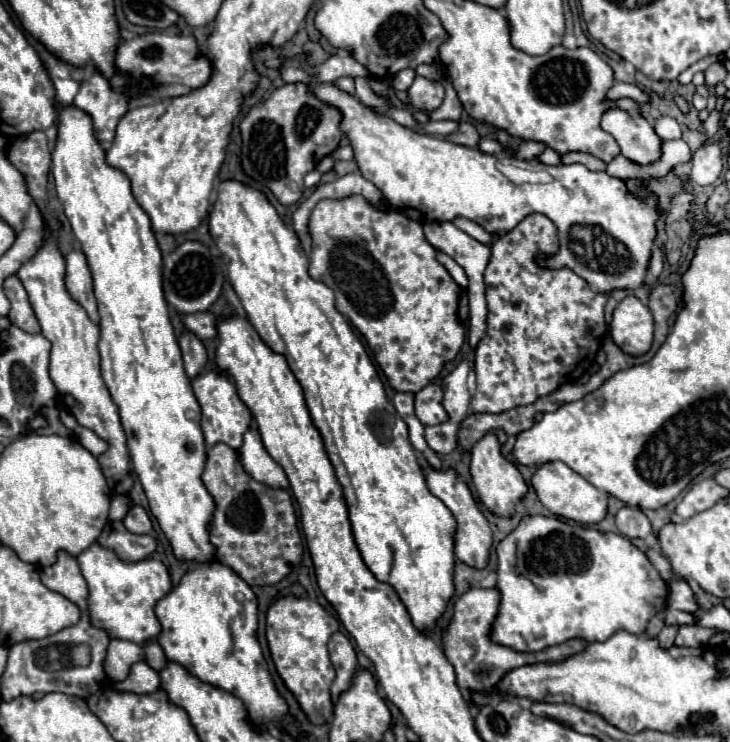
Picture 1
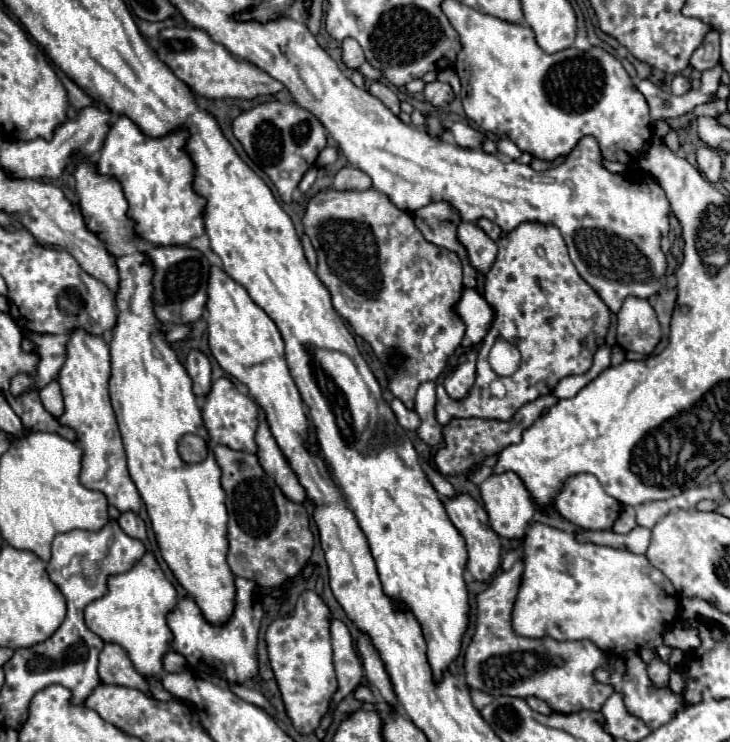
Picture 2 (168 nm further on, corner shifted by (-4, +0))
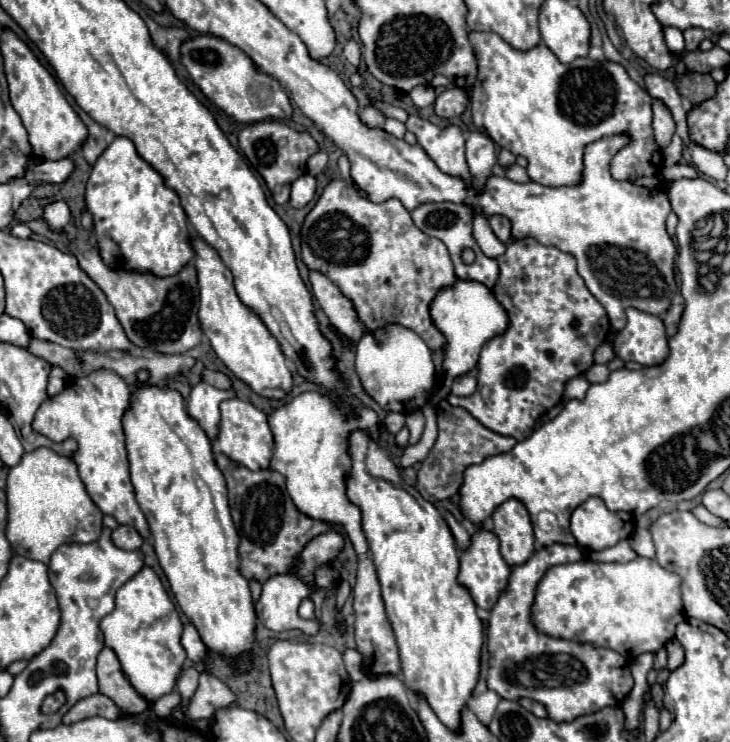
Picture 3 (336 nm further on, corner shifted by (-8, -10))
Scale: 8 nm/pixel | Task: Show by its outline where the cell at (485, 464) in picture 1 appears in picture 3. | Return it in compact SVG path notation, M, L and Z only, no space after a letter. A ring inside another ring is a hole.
M517 498L505 500L493 512L493 532L501 542L501 554L509 566L523 564L533 552L533 524L527 508Z

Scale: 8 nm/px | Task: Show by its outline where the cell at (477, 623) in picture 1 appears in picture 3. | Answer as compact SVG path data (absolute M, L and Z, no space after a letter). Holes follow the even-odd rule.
M553 544L535 552L525 564L513 566L507 588L491 608L487 626L487 688L505 700L531 698L543 704L549 718L555 722L573 722L579 716L599 712L607 706L619 706L627 692L633 688L629 662L617 652L595 648L591 644L555 640L551 636L539 634L529 620L535 586L545 570L553 564L577 562L581 558L581 548Z

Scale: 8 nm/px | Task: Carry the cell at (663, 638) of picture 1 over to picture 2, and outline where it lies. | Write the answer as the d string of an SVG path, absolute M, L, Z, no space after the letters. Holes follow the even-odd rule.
M655 656L653 662L651 662L649 668L647 668L647 674L649 674L651 684L653 684L655 688L667 686L667 682L669 682L669 672L671 672L671 666L669 666L667 662L663 662L659 656Z

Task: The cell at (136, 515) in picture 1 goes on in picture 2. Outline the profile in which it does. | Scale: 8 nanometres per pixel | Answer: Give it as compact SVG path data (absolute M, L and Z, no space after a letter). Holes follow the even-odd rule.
M123 512L117 522L119 522L121 530L123 530L127 536L139 538L139 540L145 540L145 538L147 538L145 522L143 522L135 512Z

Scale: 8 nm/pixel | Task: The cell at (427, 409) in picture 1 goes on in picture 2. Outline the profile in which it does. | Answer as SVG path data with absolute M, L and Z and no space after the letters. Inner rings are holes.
M525 222L503 234L497 246L499 252L485 276L483 288L485 300L495 308L495 320L477 354L477 380L461 400L451 400L445 388L437 386L437 420L441 424L447 424L451 416L511 420L523 404L551 394L561 378L585 374L591 368L593 354L605 342L611 312L569 260L559 228ZM497 338L511 342L521 352L521 366L513 376L501 378L491 372L487 354ZM493 380L505 386L503 398L491 394L489 384Z

